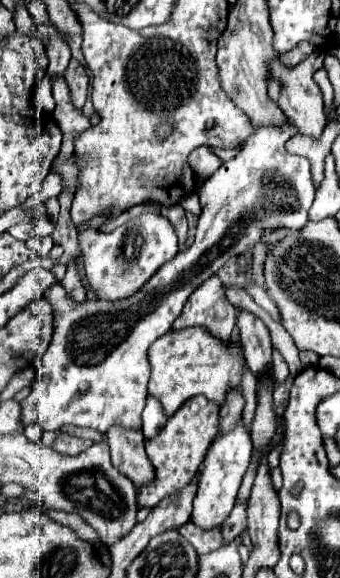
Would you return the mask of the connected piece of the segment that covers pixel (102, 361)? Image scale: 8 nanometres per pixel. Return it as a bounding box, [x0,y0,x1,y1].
[19,123,315,433]

